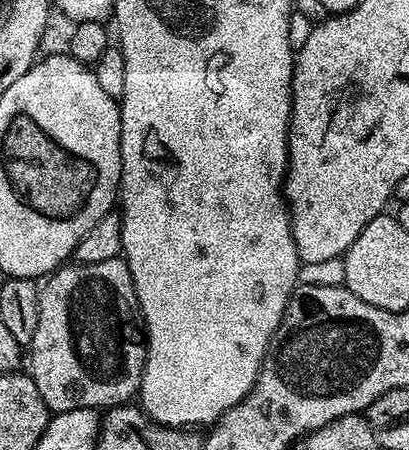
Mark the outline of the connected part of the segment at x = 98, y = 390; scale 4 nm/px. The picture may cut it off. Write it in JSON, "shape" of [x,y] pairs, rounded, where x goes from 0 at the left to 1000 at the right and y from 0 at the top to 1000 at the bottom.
{"shape":[[[289,571],[271,580],[242,580],[235,589],[152,589],[98,631],[95,644],[95,731],[86,731],[86,749],[66,780],[66,824],[78,833],[95,864],[95,882],[117,900],[122,916],[137,918],[164,909],[213,909],[235,904],[264,909],[291,904],[318,893],[315,887],[345,867],[345,833],[355,827],[355,729],[345,713],[345,693],[335,687],[330,633],[320,624],[320,598],[311,598],[303,573]]]}

